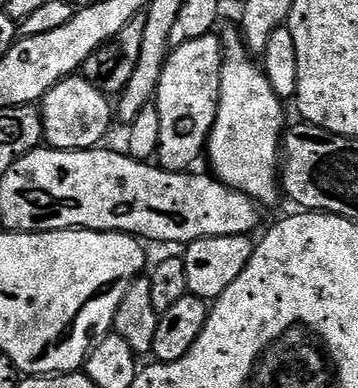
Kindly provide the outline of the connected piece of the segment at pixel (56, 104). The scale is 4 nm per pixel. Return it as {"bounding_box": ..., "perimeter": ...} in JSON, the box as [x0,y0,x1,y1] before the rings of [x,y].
{"bounding_box":[40,76,116,150],"perimeter":[[[81,76],[60,80],[40,103],[42,111],[42,136],[51,150],[93,150],[101,147],[110,130],[110,121],[116,118],[111,99]]]}

